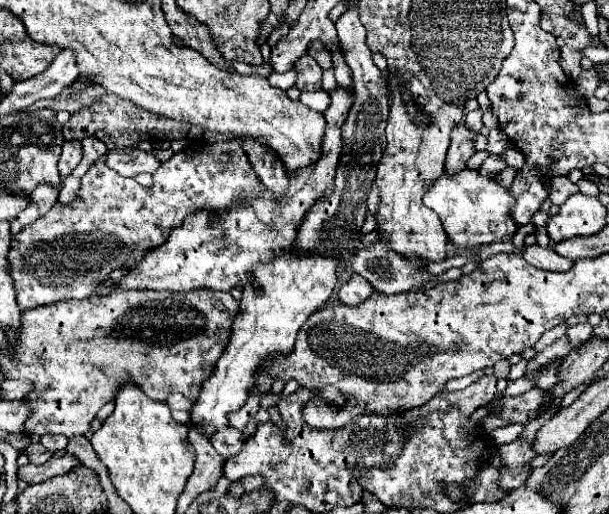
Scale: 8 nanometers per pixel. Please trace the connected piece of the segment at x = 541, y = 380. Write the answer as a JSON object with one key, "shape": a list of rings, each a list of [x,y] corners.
{"shape":[[[556,360],[556,362],[552,362],[546,370],[540,370],[540,372],[538,372],[538,376],[536,376],[536,380],[534,380],[536,388],[550,390],[552,386],[556,386],[556,384],[560,382],[560,378],[558,378],[558,368],[560,368],[560,362],[562,362],[562,360]]]}

